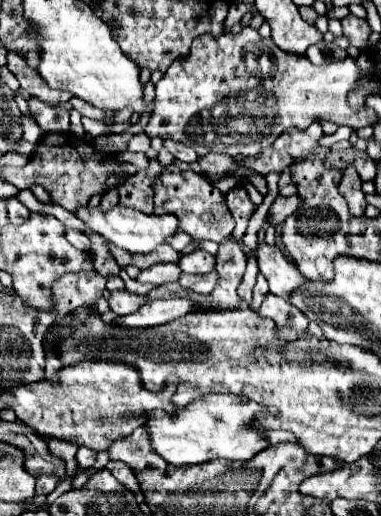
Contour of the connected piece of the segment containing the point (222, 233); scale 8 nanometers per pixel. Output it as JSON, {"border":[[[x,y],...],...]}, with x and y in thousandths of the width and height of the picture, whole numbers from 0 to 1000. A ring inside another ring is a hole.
{"border":[[[446,320],[420,335],[415,351],[404,355],[404,405],[415,405],[415,417],[462,417],[472,428],[472,448],[493,452],[504,463],[551,463],[583,471],[609,459],[614,424],[593,401],[593,382],[572,366],[562,366],[535,339],[504,328],[472,331],[467,324]]]}

